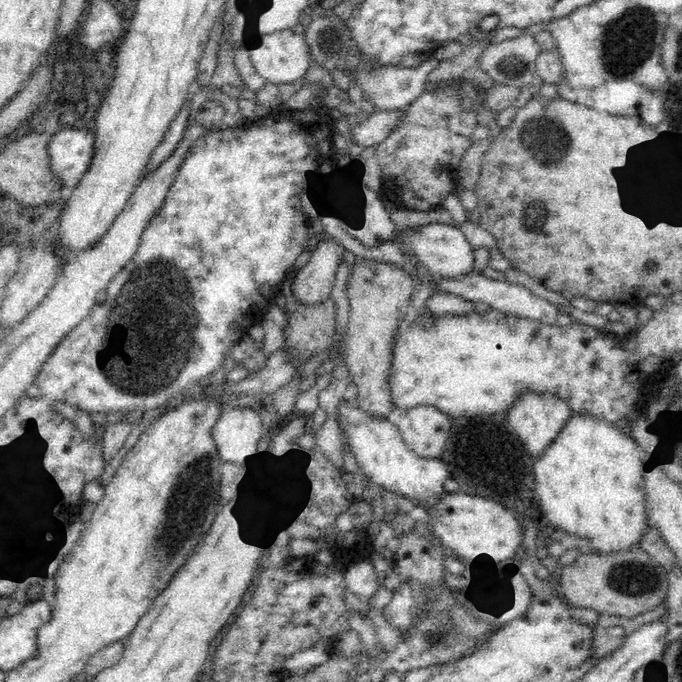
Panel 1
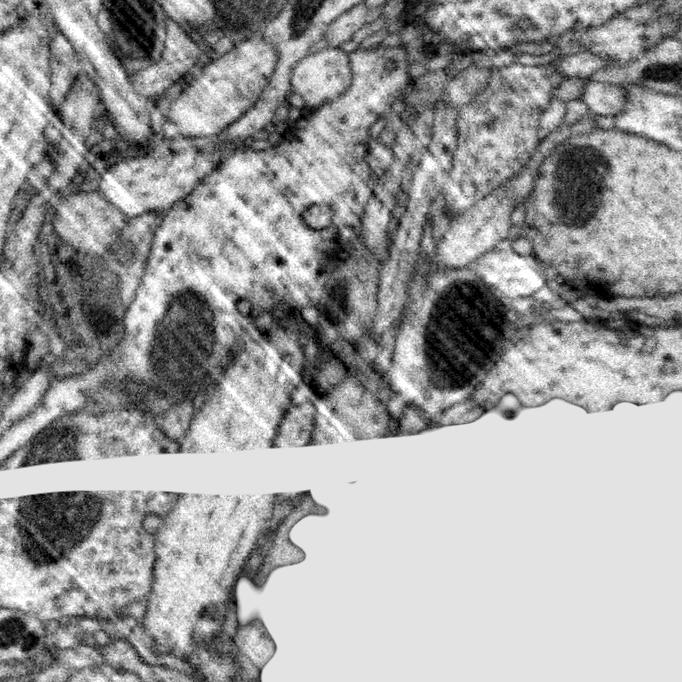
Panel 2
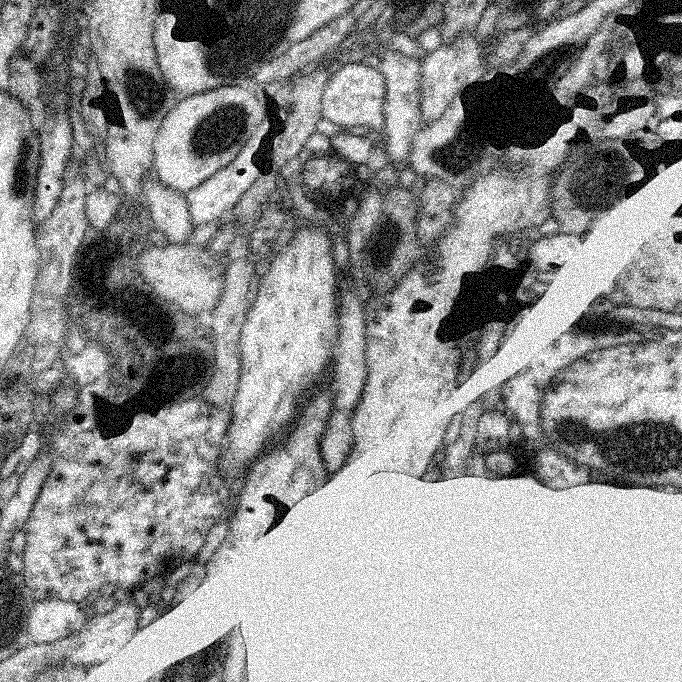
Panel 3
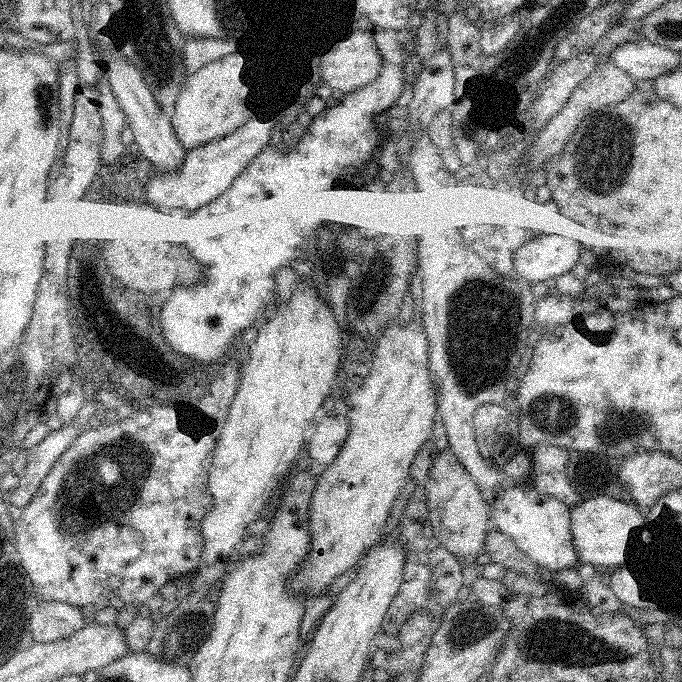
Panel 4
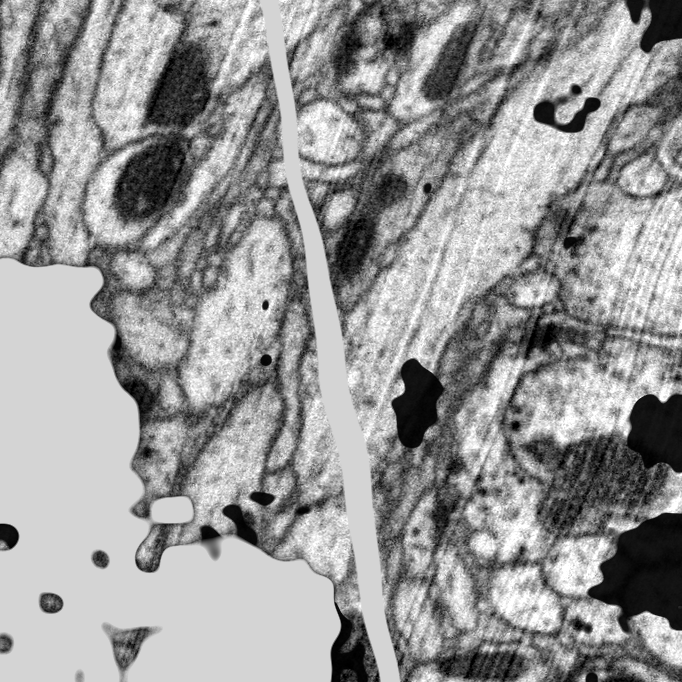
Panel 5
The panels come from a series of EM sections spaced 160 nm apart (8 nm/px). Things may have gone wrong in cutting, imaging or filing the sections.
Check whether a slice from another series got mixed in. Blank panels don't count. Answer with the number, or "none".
none

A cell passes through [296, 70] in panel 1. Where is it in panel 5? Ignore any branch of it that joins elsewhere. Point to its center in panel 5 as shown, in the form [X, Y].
[322, 131]

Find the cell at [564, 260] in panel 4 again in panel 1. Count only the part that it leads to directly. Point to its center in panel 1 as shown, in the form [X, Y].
[443, 248]

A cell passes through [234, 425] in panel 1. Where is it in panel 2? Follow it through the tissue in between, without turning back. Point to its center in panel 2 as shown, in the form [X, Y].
[295, 432]

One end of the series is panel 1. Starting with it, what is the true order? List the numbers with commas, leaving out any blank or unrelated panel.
1, 2, 4, 3, 5

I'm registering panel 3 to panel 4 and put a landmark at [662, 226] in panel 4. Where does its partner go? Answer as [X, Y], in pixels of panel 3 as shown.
[676, 270]

